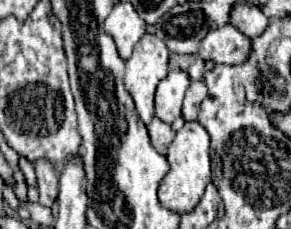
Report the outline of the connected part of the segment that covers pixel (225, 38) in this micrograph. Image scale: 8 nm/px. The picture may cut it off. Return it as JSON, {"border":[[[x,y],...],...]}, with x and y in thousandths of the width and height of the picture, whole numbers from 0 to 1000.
{"border":[[[808,114],[732,122],[684,192],[684,253],[739,279],[828,279],[856,227],[863,175]]]}

